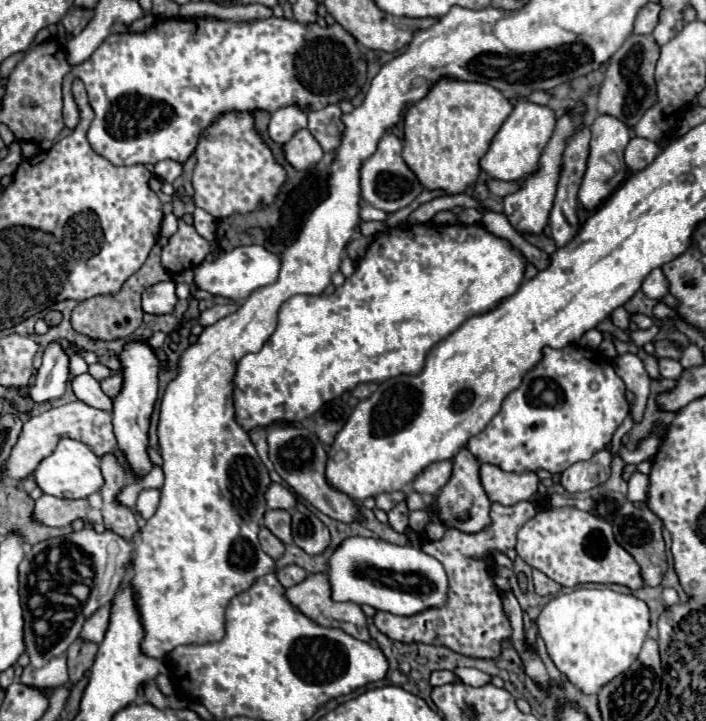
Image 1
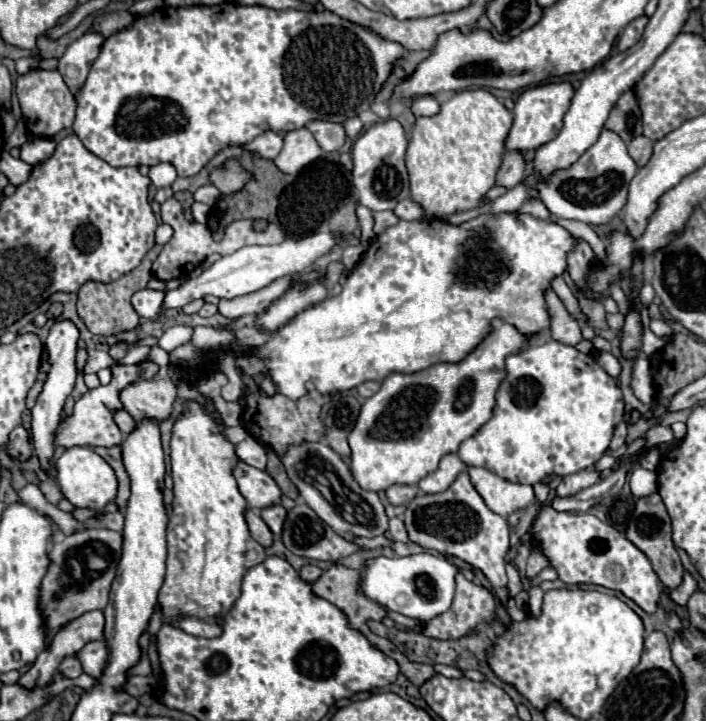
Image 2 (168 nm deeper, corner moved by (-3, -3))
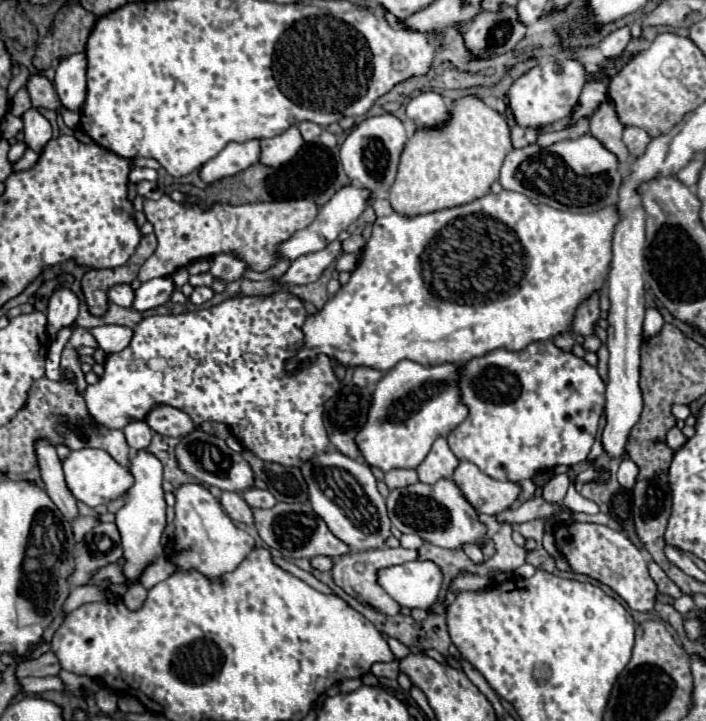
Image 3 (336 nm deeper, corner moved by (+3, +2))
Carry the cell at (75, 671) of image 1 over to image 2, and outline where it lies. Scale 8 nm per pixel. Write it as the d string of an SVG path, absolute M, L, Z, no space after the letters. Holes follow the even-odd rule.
M66 657L66 659L60 663L58 671L60 671L62 675L70 677L70 679L76 679L76 677L80 677L80 675L84 673L84 671L82 671L82 663L80 663L78 657Z

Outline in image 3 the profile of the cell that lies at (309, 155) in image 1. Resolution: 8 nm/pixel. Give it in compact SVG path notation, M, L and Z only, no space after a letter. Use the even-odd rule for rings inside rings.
M292 126L274 138L260 140L260 162L264 166L278 168L290 162L290 158L294 158L294 154L298 154L302 146L304 146L304 140L300 136L300 130Z

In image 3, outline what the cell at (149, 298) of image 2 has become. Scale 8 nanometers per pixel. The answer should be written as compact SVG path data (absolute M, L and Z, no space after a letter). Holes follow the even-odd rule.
M118 284L108 290L108 298L118 306L128 308L134 302L134 290L130 288L130 284Z

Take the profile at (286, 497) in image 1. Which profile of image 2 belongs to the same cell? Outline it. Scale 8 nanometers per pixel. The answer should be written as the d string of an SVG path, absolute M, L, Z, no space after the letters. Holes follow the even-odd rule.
M240 461L234 469L234 477L252 509L266 509L282 503L282 491L266 471L258 471Z

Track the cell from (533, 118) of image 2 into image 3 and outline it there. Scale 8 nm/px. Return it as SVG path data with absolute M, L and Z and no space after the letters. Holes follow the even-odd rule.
M572 58L546 60L534 66L528 74L520 76L512 84L508 92L508 102L520 126L546 126L570 114L570 110L574 108L574 102L578 102L578 94L582 94L584 84L586 84L586 70L582 62Z

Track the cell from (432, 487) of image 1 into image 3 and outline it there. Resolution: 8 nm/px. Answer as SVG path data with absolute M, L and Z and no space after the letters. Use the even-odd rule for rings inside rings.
M438 438L432 444L432 450L424 458L424 462L416 470L418 470L420 482L434 484L434 482L438 482L442 478L452 478L456 466L458 466L458 458L448 448L446 438Z

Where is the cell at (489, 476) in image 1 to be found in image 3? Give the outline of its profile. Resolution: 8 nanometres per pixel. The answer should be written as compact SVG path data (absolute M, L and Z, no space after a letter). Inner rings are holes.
M462 460L460 466L454 470L452 482L478 514L498 514L510 508L520 494L518 484L494 480L486 476L476 464L466 460Z

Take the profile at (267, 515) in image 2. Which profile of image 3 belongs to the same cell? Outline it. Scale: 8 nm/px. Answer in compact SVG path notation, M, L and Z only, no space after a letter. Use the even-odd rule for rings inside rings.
M250 488L242 492L242 498L246 500L246 504L250 508L272 508L276 504L274 496L268 490L260 490L260 488Z

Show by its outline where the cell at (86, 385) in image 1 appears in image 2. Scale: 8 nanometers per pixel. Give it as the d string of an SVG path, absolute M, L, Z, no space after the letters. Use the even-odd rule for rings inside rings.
M116 409L114 411L114 423L120 427L120 431L126 435L126 433L130 433L132 429L134 429L134 419L124 411L124 409Z

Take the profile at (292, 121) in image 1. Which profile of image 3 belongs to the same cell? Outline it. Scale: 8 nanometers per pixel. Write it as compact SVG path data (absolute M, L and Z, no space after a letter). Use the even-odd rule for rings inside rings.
M248 140L248 142L230 142L218 156L214 156L210 162L206 162L200 168L200 178L206 184L218 182L226 176L234 176L248 166L256 164L260 158L260 144L258 140Z

